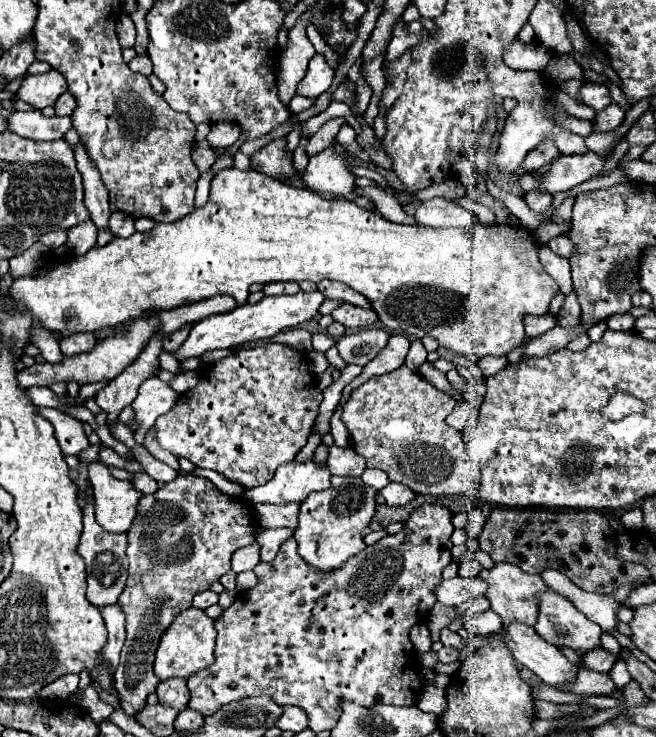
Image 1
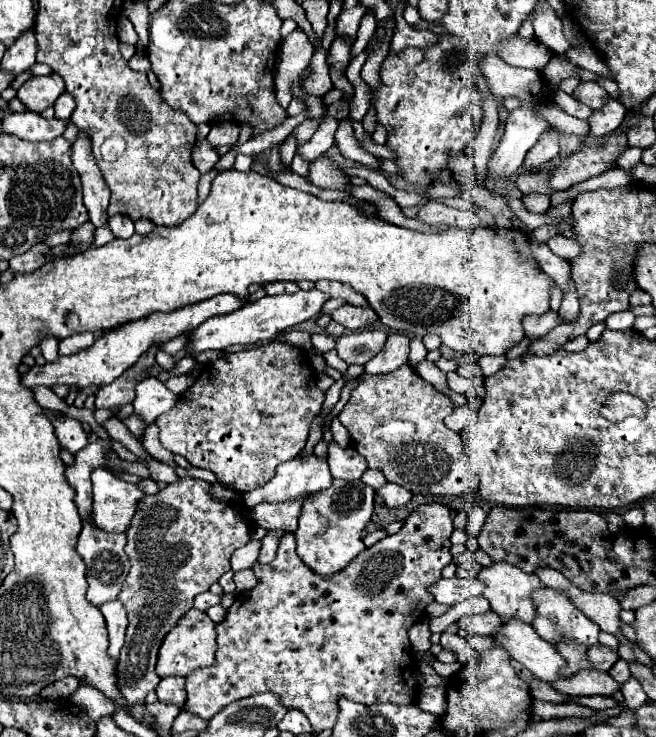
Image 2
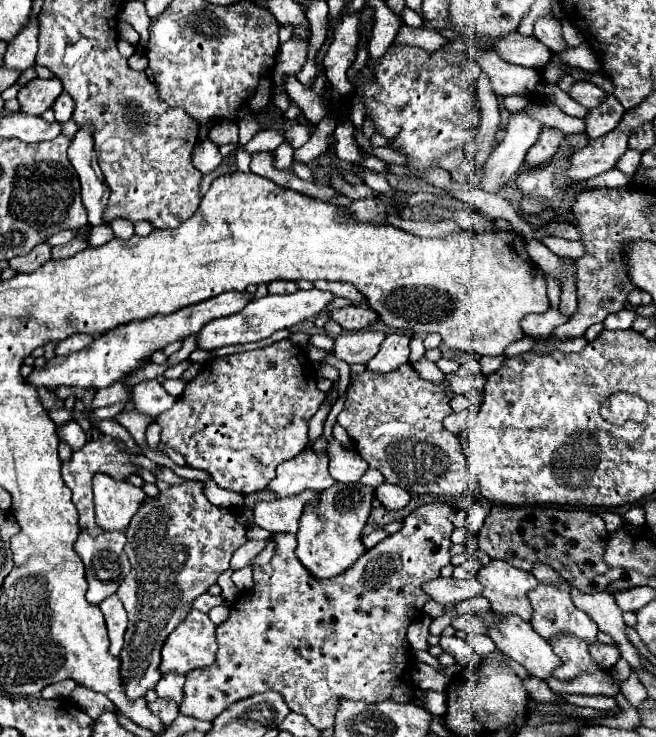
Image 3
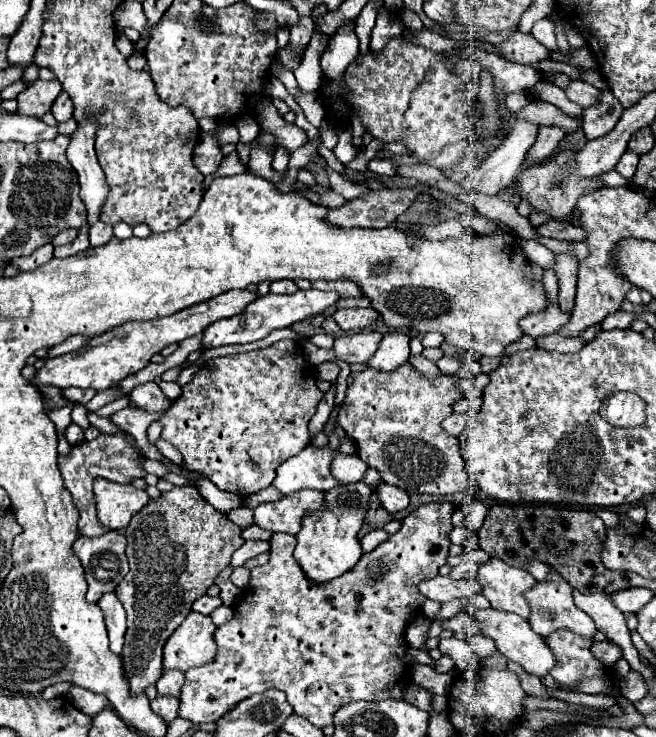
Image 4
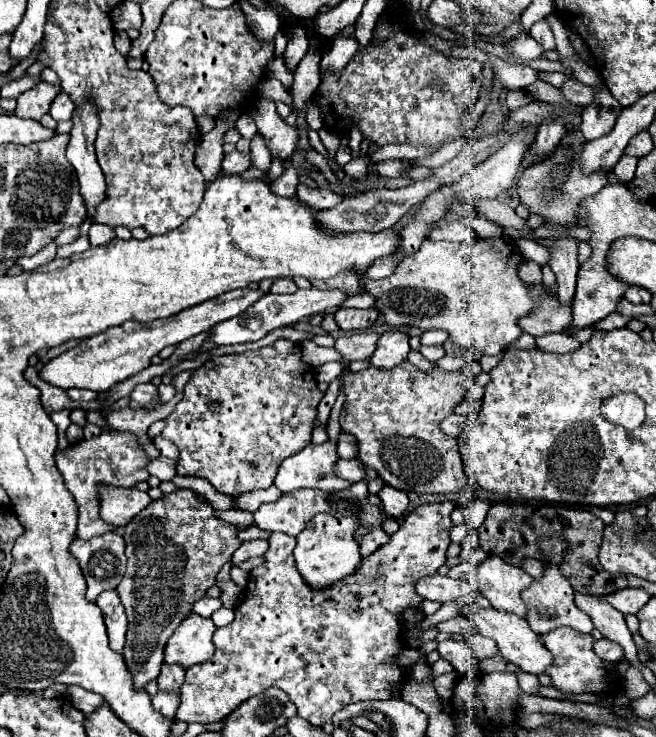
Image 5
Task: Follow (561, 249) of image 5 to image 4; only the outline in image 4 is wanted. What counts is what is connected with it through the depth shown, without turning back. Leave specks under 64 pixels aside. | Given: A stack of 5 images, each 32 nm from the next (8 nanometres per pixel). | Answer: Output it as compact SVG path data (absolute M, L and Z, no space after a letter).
M558 254L556 256L556 276L560 282L560 308L562 312L572 312L576 304L576 270L578 260L572 254Z

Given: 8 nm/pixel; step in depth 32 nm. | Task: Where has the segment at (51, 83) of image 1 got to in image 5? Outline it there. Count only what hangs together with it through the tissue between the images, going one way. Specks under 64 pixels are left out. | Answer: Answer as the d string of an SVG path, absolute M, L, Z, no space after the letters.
M38 82L34 88L30 88L18 96L18 106L16 106L14 114L20 118L40 120L50 110L50 104L58 92L60 92L60 84Z

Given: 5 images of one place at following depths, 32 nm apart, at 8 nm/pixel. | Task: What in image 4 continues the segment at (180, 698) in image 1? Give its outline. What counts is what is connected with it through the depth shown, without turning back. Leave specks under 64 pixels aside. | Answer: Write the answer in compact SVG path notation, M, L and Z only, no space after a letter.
M164 670L156 688L160 696L176 696L180 698L180 690L184 684L184 674L178 670Z

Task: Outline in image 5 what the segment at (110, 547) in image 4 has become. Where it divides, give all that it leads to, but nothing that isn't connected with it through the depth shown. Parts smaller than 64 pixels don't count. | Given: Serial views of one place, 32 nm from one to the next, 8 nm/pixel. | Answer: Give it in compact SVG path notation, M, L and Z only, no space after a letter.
M108 532L92 540L76 538L70 552L78 558L84 572L88 592L86 600L96 602L96 596L104 590L114 590L126 572L124 538L120 532Z

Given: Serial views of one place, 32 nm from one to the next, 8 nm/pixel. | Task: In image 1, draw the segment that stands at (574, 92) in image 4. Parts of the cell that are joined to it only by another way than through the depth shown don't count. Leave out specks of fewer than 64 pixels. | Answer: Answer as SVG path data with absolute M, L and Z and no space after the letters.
M588 82L582 86L582 100L586 106L598 110L604 110L608 104L612 104L612 96L610 90L604 84L596 84L596 82Z

